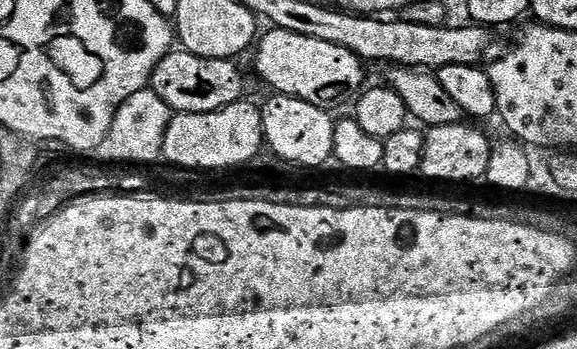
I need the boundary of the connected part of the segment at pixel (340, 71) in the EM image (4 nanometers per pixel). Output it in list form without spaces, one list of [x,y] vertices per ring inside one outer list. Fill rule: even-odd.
[[[270,28],[267,31],[257,39],[254,66],[275,95],[287,94],[289,98],[299,98],[313,106],[331,108],[345,98],[353,99],[363,89],[367,67],[361,58],[348,52],[348,48],[287,30]]]

